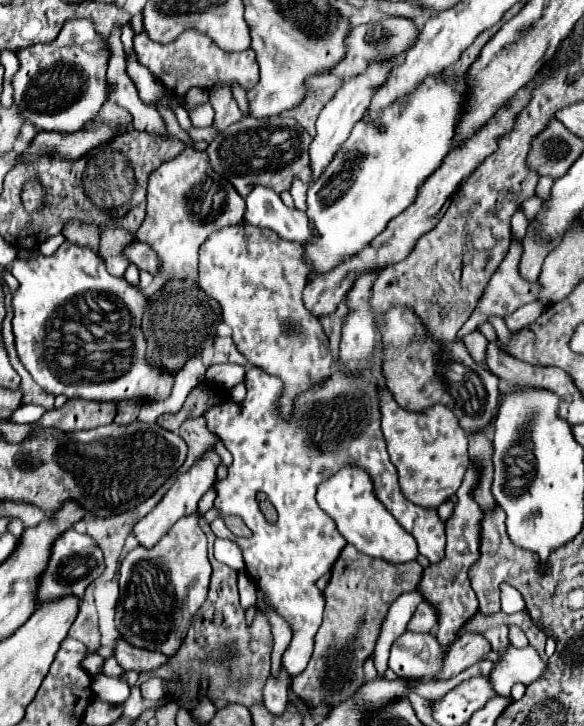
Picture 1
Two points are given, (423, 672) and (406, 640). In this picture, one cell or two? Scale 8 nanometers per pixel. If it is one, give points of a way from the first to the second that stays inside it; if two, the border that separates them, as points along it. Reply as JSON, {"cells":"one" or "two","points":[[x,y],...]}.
{"cells":"one","points":[[415,664]]}

